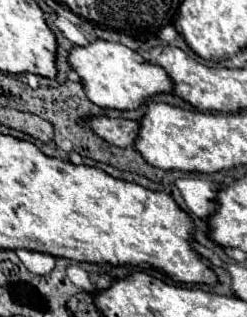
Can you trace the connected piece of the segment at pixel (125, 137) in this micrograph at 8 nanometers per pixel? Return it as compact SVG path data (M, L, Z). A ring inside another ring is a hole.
M91 118L89 124L93 126L95 134L101 136L103 140L107 140L109 144L115 146L133 146L137 132L139 132L139 124L135 120L125 120L125 118Z

